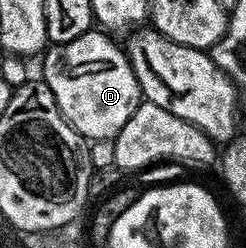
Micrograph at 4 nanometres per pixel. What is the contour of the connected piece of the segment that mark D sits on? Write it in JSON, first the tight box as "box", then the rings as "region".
{"box":[42,31,142,142],"region":[[[89,31],[70,43],[52,45],[42,57],[42,80],[50,87],[60,114],[89,142],[115,139],[142,103],[140,84],[127,52],[107,36],[111,37],[104,31]]]}

